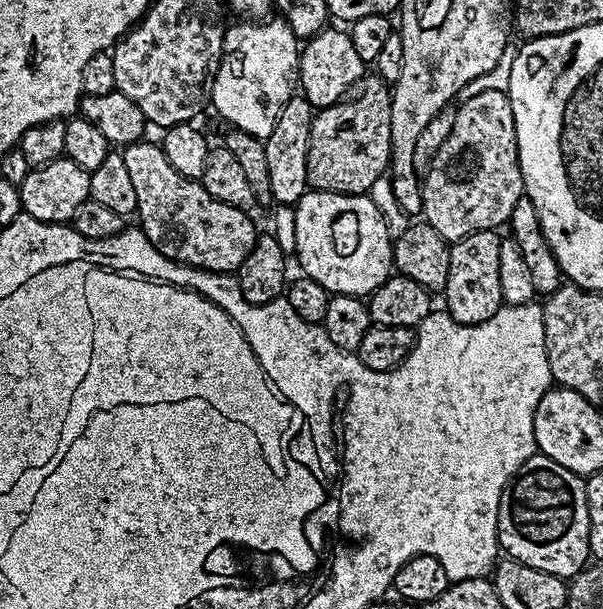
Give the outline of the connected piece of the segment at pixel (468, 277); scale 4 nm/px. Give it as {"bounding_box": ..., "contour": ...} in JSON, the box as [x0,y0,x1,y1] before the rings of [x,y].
{"bounding_box":[445,229,503,325],"contour":[[[482,229],[470,233],[451,245],[445,309],[458,325],[485,323],[485,319],[493,319],[493,315],[503,308],[500,264],[501,237],[496,230]]]}

